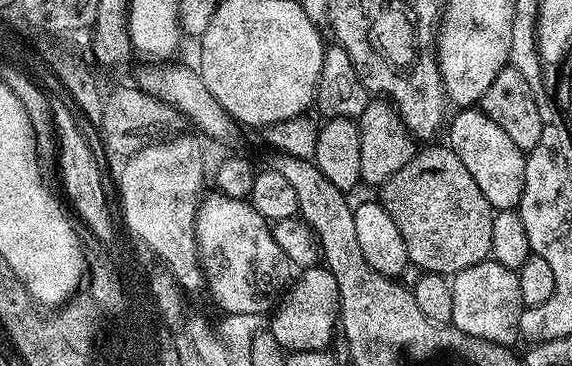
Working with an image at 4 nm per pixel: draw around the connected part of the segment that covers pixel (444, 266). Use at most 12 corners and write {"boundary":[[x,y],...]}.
{"boundary":[[450,147],[381,186],[408,261],[488,259],[496,209]]}

